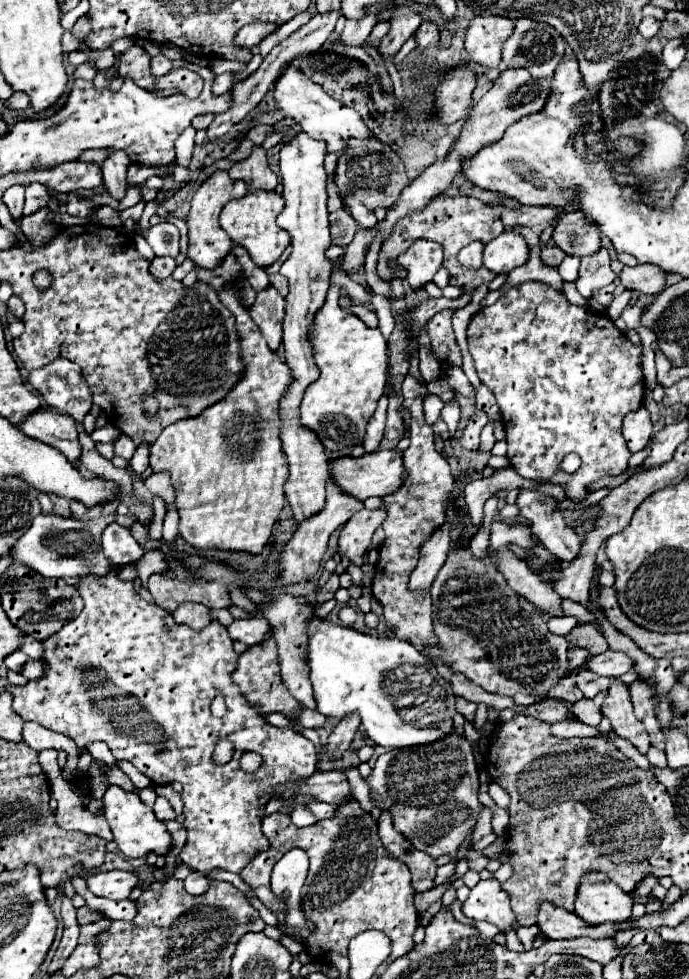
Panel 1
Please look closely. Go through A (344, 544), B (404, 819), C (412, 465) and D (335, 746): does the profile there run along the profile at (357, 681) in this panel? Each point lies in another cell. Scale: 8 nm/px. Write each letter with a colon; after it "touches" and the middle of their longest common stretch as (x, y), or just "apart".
A: apart
B: touches (423, 745)
C: touches (409, 642)
D: touches (352, 714)

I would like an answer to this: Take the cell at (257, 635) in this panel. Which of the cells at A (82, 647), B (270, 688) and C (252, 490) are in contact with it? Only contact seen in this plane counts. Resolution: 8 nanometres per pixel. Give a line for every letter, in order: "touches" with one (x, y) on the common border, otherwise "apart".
A: touches (229, 634)
B: touches (259, 642)
C: apart

